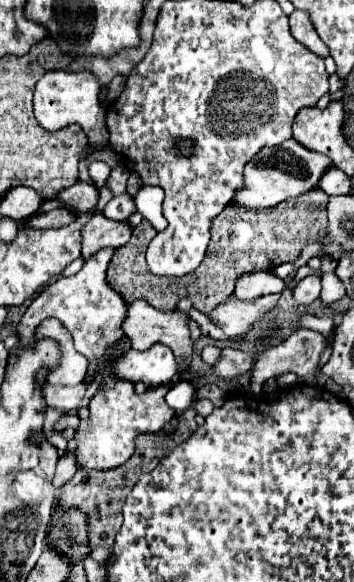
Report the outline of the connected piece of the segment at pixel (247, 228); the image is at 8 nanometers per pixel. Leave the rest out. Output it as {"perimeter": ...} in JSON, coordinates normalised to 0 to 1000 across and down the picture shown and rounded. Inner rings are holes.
{"perimeter":[[[893,323],[876,333],[853,333],[853,340],[797,347],[763,361],[695,361],[678,354],[638,354],[638,361],[627,361],[627,368],[605,375],[605,388],[593,395],[599,409],[571,454],[559,457],[559,464],[514,478],[452,478],[424,471],[407,433],[418,416],[441,405],[441,392],[418,378],[401,378],[395,388],[373,399],[367,416],[322,430],[305,457],[305,485],[350,512],[356,522],[401,512],[441,533],[486,536],[514,512],[537,512],[554,533],[565,533],[571,540],[593,540],[605,526],[627,522],[661,502],[661,485],[684,471],[763,464],[802,450],[825,454],[847,440],[864,416],[893,416],[910,402],[921,402],[921,351],[927,333]]]}

